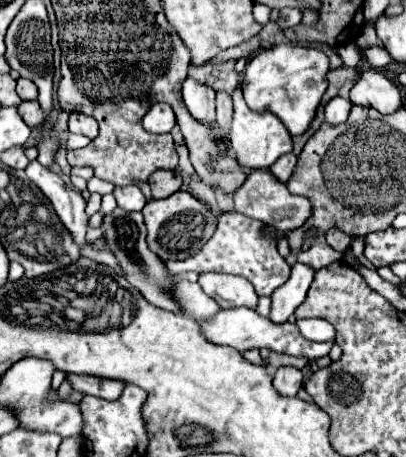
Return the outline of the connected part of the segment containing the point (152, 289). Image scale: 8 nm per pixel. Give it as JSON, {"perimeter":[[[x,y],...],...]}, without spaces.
{"perimeter":[[[113,209],[109,215],[103,217],[101,223],[103,229],[103,237],[107,241],[109,251],[115,255],[117,263],[121,265],[121,273],[123,277],[155,307],[171,311],[171,313],[181,313],[181,309],[177,309],[177,301],[173,301],[173,297],[169,297],[169,293],[165,293],[165,281],[169,281],[169,277],[173,277],[167,269],[165,263],[153,253],[149,251],[145,237],[147,237],[147,229],[143,225],[143,215],[141,213],[131,213],[125,209]]]}

